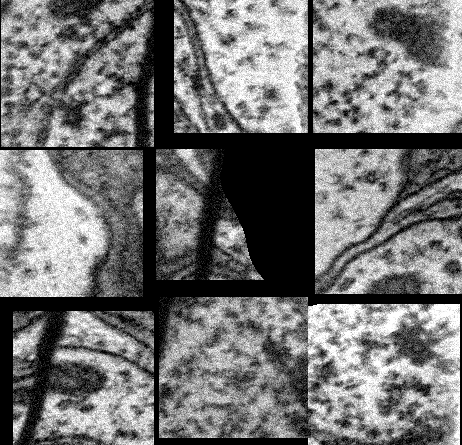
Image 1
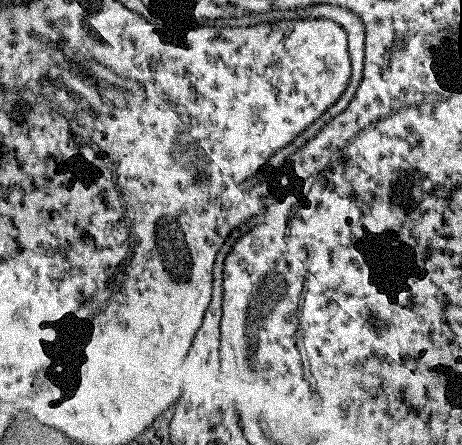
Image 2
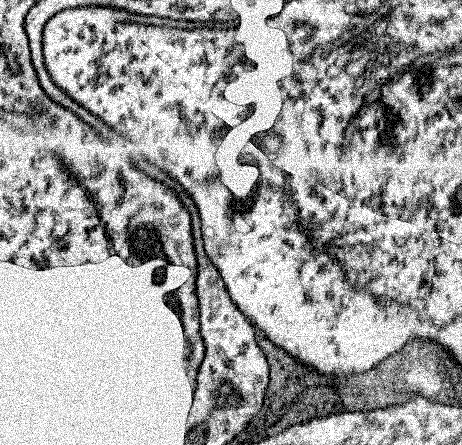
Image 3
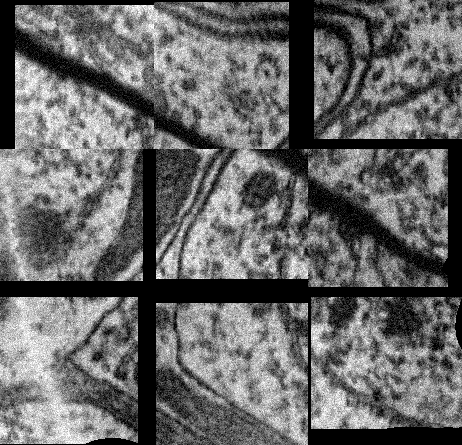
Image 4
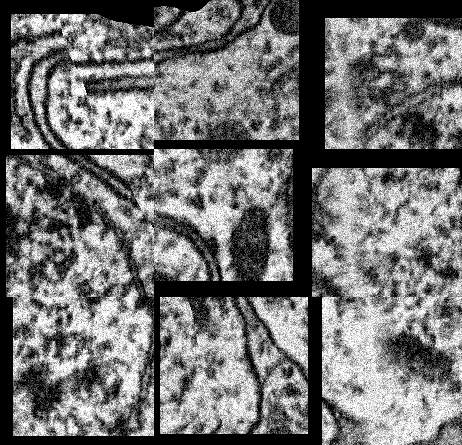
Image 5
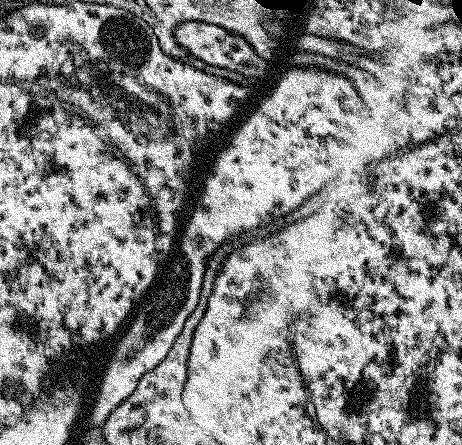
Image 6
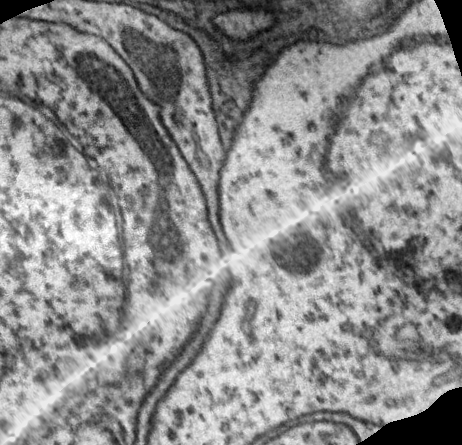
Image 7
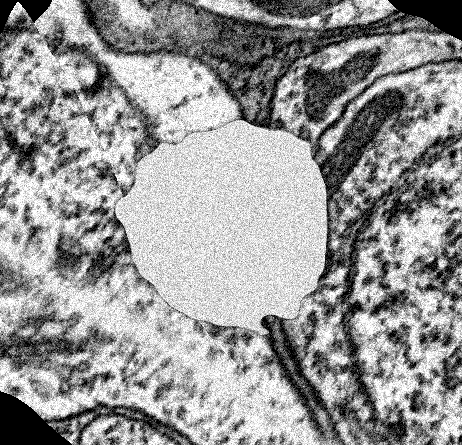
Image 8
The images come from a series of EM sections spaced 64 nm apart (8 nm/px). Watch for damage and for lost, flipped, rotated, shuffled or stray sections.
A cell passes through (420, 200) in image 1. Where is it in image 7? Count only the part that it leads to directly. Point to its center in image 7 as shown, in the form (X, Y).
(168, 65)

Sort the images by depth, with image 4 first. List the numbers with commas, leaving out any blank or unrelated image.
4, 6, 5, 2, 3, 8, 7, 1

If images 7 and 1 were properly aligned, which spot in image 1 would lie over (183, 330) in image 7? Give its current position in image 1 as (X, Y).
(11, 62)

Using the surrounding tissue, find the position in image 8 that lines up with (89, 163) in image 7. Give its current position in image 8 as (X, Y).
(390, 198)

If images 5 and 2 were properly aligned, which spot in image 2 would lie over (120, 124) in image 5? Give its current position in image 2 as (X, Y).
(285, 63)

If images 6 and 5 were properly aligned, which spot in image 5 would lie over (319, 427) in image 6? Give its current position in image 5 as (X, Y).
(138, 410)

